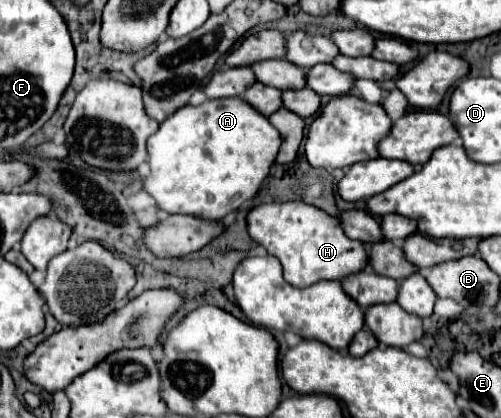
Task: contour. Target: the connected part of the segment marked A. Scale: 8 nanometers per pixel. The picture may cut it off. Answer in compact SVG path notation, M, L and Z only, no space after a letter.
M241 97L207 99L197 107L185 105L147 139L149 175L141 183L165 213L223 219L257 193L279 145L277 129Z

